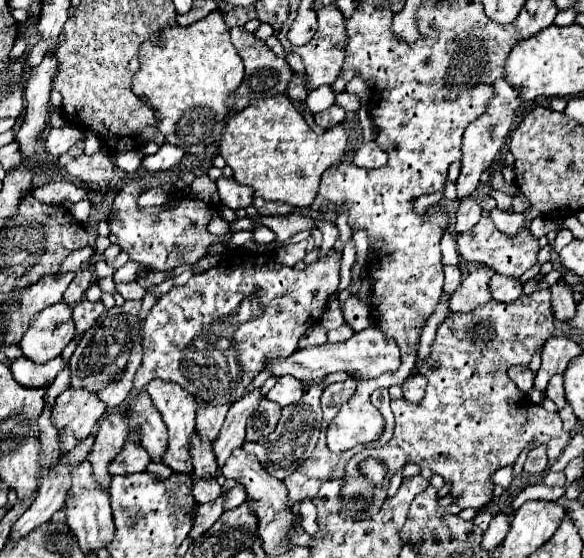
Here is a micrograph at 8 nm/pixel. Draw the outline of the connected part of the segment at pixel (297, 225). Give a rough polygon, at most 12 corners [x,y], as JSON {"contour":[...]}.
{"contour":[[260,216],[260,224],[286,242],[314,228],[306,216]]}

